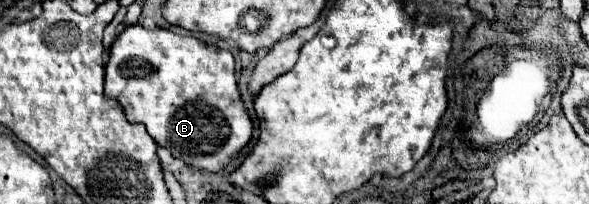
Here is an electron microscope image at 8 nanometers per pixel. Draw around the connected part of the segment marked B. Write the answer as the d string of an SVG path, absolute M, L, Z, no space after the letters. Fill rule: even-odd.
M141 24L127 26L113 42L105 68L105 96L117 98L129 122L141 122L151 138L183 158L185 164L207 172L223 170L251 140L253 124L241 102L235 82L235 62L229 50L209 46L193 36L177 36L169 30L147 30Z

